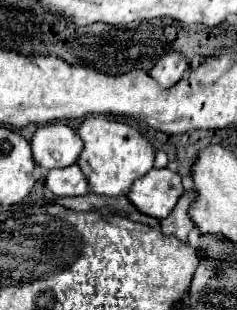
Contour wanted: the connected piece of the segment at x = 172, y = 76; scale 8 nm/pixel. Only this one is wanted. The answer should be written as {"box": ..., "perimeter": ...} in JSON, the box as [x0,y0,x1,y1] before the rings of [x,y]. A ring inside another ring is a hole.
{"box":[150,51,188,87],"perimeter":[[[168,51],[164,53],[152,67],[150,75],[164,87],[172,87],[176,81],[180,81],[184,77],[184,71],[188,71],[188,63],[186,57],[178,51]]]}

